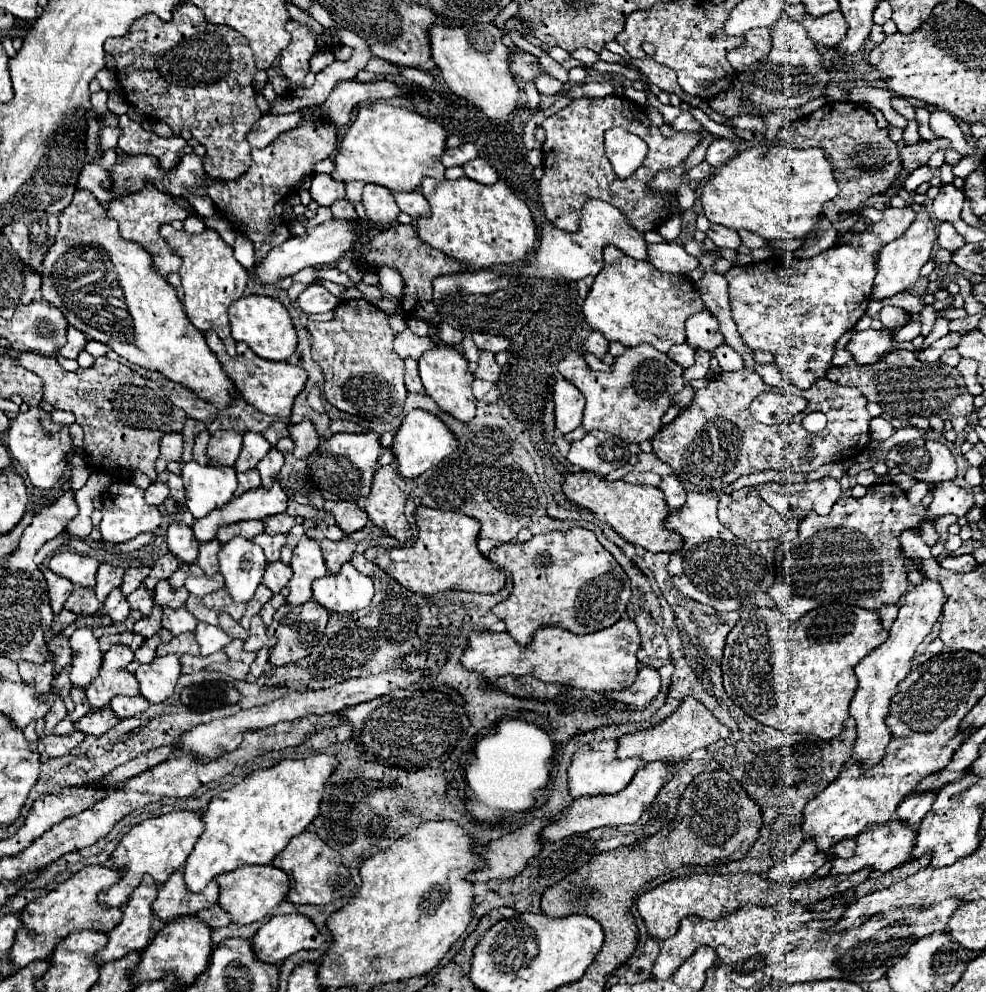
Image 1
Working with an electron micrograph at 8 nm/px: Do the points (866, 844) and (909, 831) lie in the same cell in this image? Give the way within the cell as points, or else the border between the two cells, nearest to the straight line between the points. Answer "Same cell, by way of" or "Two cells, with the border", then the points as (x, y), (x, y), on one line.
Same cell, by way of (868, 846)

